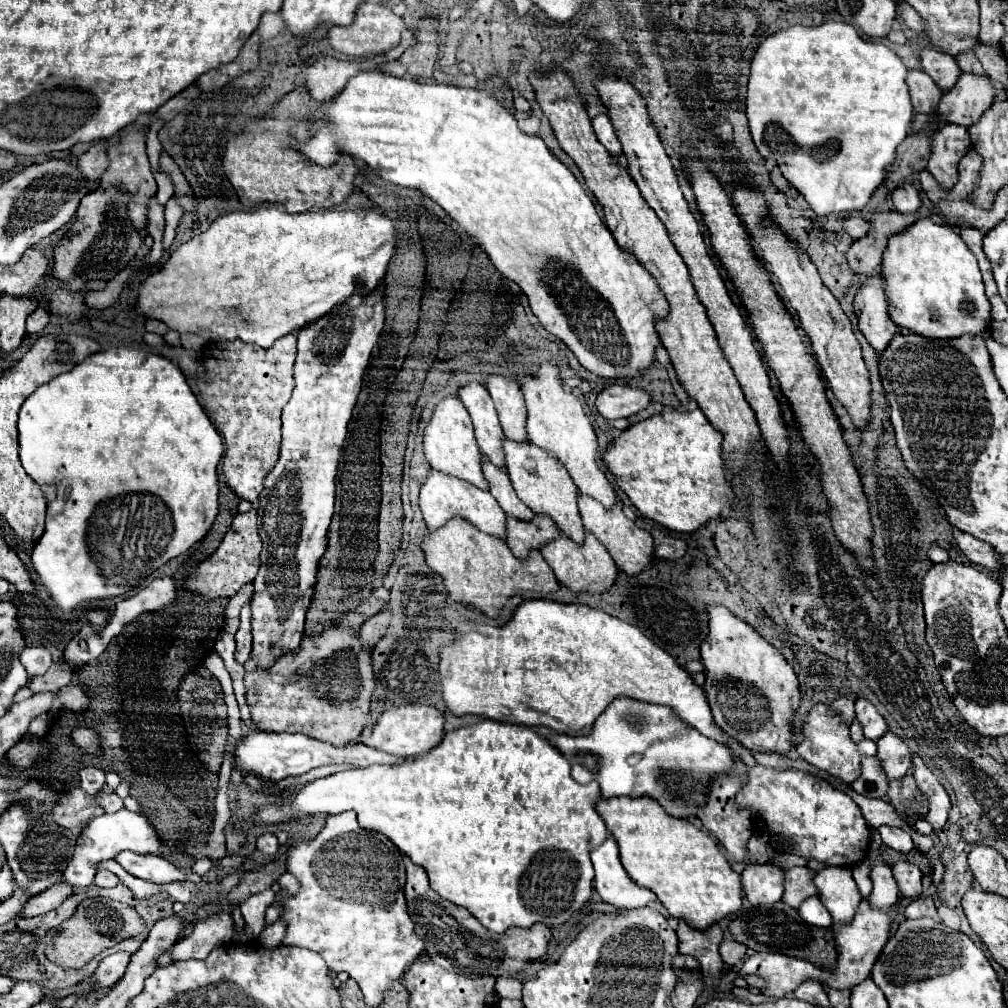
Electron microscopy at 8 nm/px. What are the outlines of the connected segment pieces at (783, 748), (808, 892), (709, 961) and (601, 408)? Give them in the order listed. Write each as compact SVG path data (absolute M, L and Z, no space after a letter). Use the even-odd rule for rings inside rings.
M720 604L706 606L706 614L708 614L708 638L700 646L700 654L706 668L704 694L716 724L748 750L788 754L788 750L792 748L792 712L798 708L800 702L798 678L794 674L794 668L782 656L780 650L774 650L774 646L754 630L754 626L750 626L744 618L732 614L726 606Z
M790 868L790 870L786 870L784 872L782 902L786 902L792 908L798 908L804 898L816 894L812 874L814 874L814 870L810 870L810 868Z
M682 920L678 924L678 952L684 956L692 956L700 962L702 974L706 980L722 978L722 960L718 954L718 946L722 942L720 926L712 926L710 930L694 930L686 926Z
M612 384L598 394L596 410L608 420L616 420L638 414L650 402L652 396L644 388L632 388L628 384Z

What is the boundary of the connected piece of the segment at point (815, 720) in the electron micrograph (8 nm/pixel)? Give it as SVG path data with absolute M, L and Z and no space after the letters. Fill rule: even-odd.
M824 702L810 708L810 712L806 714L806 718L800 726L800 734L802 734L802 742L796 746L800 758L804 758L808 764L812 764L820 770L826 770L832 776L838 776L840 780L844 780L848 784L852 784L854 780L860 778L862 756L876 756L876 742L872 742L872 740L854 742L850 736L848 722Z

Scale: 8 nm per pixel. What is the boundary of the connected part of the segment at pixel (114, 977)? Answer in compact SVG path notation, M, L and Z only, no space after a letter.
M114 952L110 956L106 956L98 970L96 970L96 980L98 980L98 988L110 988L114 986L122 974L126 972L126 966L130 962L130 952Z

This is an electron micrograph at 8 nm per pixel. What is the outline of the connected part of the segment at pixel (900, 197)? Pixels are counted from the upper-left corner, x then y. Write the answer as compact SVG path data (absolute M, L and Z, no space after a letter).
M912 184L898 186L898 188L892 192L892 202L894 202L896 210L902 212L902 214L914 214L914 212L922 206L920 192L918 192Z

